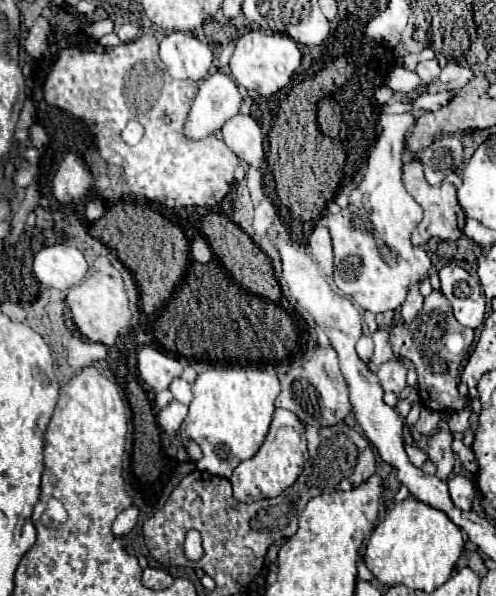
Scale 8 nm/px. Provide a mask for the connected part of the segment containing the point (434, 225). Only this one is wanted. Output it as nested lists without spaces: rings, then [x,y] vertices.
[[[406,160],[404,166],[402,166],[402,180],[404,180],[404,186],[406,190],[410,192],[410,196],[422,206],[424,210],[424,218],[422,222],[418,224],[416,228],[416,234],[412,236],[412,242],[414,246],[424,246],[430,238],[440,238],[440,240],[458,240],[462,236],[462,230],[464,230],[464,222],[466,222],[466,216],[464,216],[464,210],[462,206],[458,204],[458,198],[456,198],[456,190],[462,184],[462,179],[454,172],[444,179],[444,182],[440,186],[430,186],[422,174],[422,162],[420,160]]]

